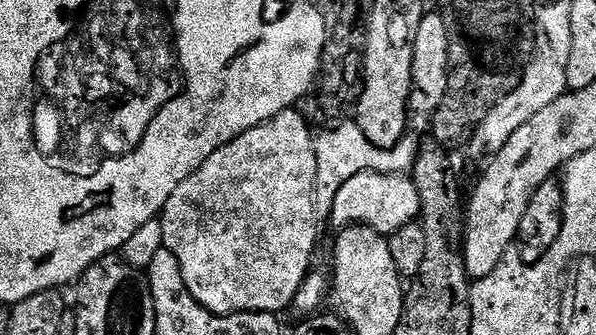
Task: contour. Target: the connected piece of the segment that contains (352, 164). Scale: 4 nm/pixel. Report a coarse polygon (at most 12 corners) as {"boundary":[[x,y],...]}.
{"boundary":[[357,122],[314,135],[313,209],[329,220],[336,193],[361,171],[411,172],[419,140],[372,145]]}

